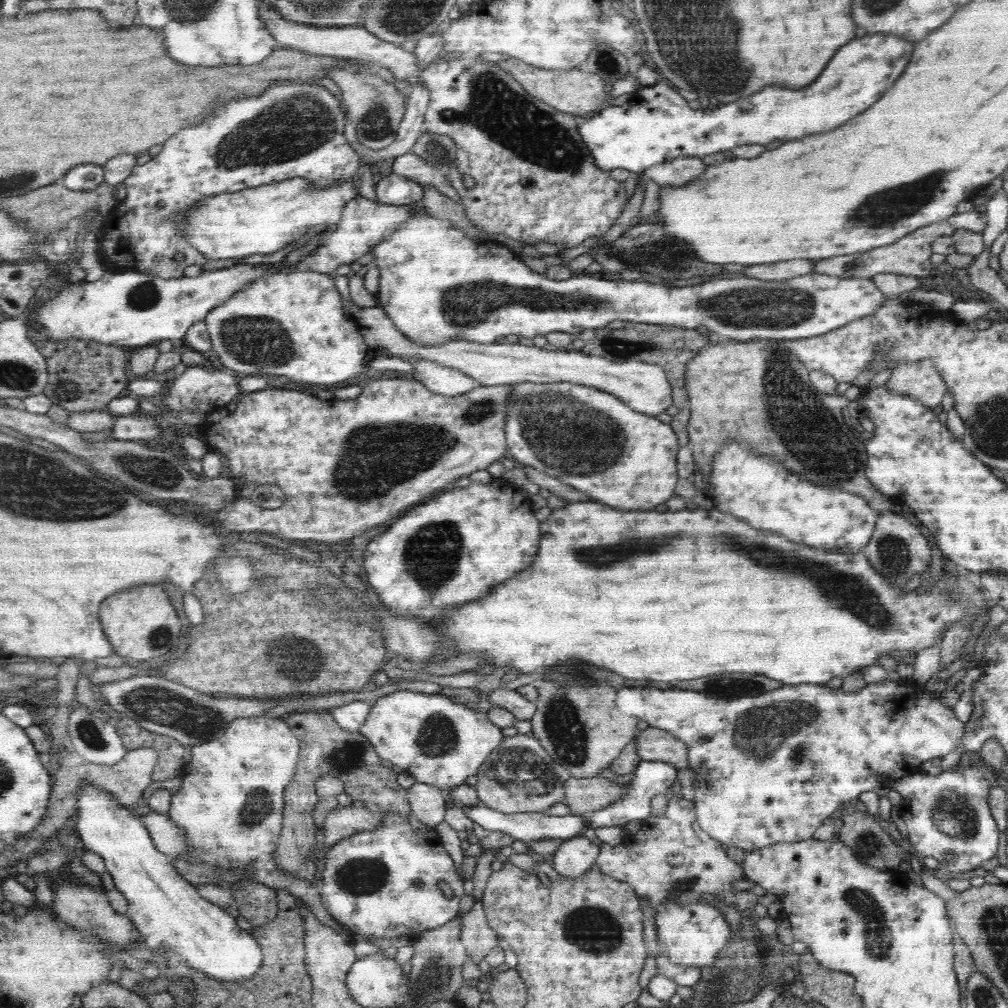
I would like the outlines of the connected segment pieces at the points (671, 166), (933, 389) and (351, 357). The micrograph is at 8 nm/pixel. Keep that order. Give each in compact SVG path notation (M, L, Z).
M684 156L684 158L676 158L672 162L656 164L644 171L644 174L648 176L648 179L652 179L662 186L670 184L680 186L680 184L688 184L692 178L696 178L704 170L706 170L706 166L702 164L700 158Z
M931 360L895 365L885 386L892 392L919 400L930 409L941 404L947 392L946 383Z
M316 272L270 274L256 278L238 294L230 296L224 304L210 310L204 318L212 343L222 366L236 375L274 374L288 376L296 382L310 384L340 384L348 378L370 372L368 363L373 353L357 331L353 317L347 316L340 293L334 286L334 276Z

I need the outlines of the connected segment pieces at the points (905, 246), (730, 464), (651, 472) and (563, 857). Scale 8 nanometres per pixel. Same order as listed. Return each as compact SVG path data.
M969 211L964 213L956 213L950 218L941 220L939 223L932 223L902 238L899 238L895 243L876 247L868 252L860 252L860 254L850 254L850 256L836 256L830 260L822 260L816 264L817 274L826 274L838 278L866 278L872 279L878 274L898 274L904 280L912 279L914 282L921 281L924 278L932 276L937 270L930 262L931 242L939 236L951 236L951 234L959 228L965 228L974 232L982 233L986 228L986 215L978 211Z
M739 442L724 444L718 454L714 454L712 466L705 486L716 508L746 518L754 528L780 532L794 542L840 552L862 552L872 538L879 513L860 496L798 480L778 462L744 450Z
M518 382L512 384L512 394L508 399L510 399L510 407L506 412L506 426L504 426L507 456L514 459L517 465L532 466L548 476L572 485L576 490L590 496L592 500L608 504L616 510L652 510L658 504L672 498L680 478L676 464L679 450L678 437L670 424L665 424L656 417L636 412L613 394L583 384Z
M580 836L563 841L554 852L552 866L562 877L575 879L591 870L599 855L599 846Z

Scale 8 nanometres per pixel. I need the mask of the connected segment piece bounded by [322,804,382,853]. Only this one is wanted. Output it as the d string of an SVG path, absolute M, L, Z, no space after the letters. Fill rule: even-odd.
M339 805L332 809L324 819L323 832L325 853L334 843L344 840L357 832L375 829L381 825L380 814L369 811L366 807L354 807Z

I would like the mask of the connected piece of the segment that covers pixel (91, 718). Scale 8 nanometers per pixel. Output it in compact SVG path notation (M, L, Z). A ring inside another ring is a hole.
M84 707L71 712L67 727L74 750L84 762L114 765L129 751L124 748L116 727L88 712Z

